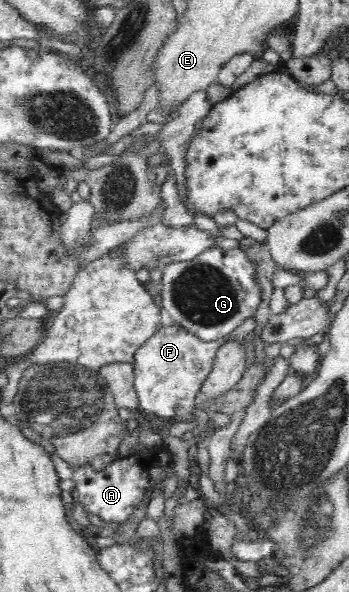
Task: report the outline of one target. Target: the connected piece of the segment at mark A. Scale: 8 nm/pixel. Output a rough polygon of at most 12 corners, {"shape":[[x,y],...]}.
{"shape":[[163,446],[102,470],[51,456],[60,479],[105,522],[125,522],[175,473]]}

